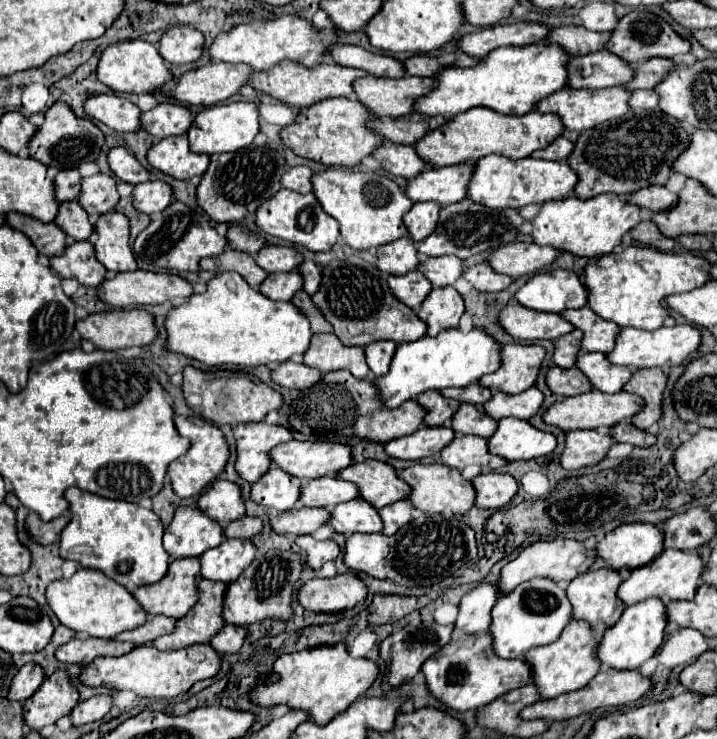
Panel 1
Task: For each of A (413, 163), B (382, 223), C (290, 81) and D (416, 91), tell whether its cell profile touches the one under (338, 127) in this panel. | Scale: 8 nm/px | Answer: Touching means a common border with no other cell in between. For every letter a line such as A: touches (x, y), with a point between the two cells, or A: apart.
A: touches (377, 147)
B: touches (339, 167)
C: touches (329, 98)
D: touches (365, 107)

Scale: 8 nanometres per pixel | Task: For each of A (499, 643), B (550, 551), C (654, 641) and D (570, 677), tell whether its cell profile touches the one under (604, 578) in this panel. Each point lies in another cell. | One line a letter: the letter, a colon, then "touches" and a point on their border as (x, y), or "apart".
A: touches (569, 604)
B: touches (578, 575)
C: touches (615, 623)
D: touches (588, 625)

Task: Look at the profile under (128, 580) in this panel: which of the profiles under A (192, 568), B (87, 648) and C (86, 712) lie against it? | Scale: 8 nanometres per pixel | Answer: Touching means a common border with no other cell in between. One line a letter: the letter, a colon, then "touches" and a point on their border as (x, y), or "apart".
A: touches (154, 582)
B: apart
C: apart

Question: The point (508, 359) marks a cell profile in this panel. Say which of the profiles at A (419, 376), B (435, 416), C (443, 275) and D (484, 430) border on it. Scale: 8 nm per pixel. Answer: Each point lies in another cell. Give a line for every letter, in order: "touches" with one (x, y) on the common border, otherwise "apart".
A: touches (498, 366)
B: apart
C: apart
D: apart

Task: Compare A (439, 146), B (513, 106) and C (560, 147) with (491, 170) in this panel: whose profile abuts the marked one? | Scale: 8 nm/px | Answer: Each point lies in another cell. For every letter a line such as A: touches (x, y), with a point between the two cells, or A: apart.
A: touches (503, 156)
B: apart
C: touches (548, 160)

